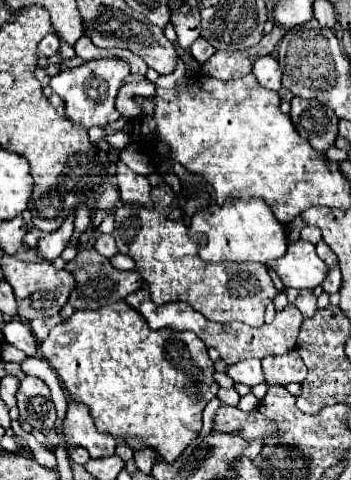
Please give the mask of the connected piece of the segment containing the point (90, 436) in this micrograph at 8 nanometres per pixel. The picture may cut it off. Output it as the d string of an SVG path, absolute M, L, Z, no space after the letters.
M68 402L68 412L62 422L62 432L66 442L84 446L90 452L90 458L112 456L116 440L110 434L100 434L88 414L88 408L76 402Z

